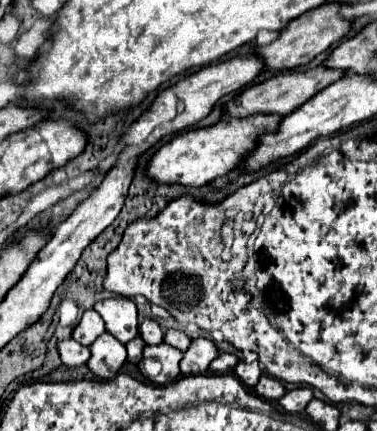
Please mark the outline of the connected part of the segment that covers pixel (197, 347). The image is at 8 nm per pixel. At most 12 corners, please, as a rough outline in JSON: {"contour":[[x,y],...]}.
{"contour":[[207,338],[191,342],[181,374],[205,374],[217,348]]}

